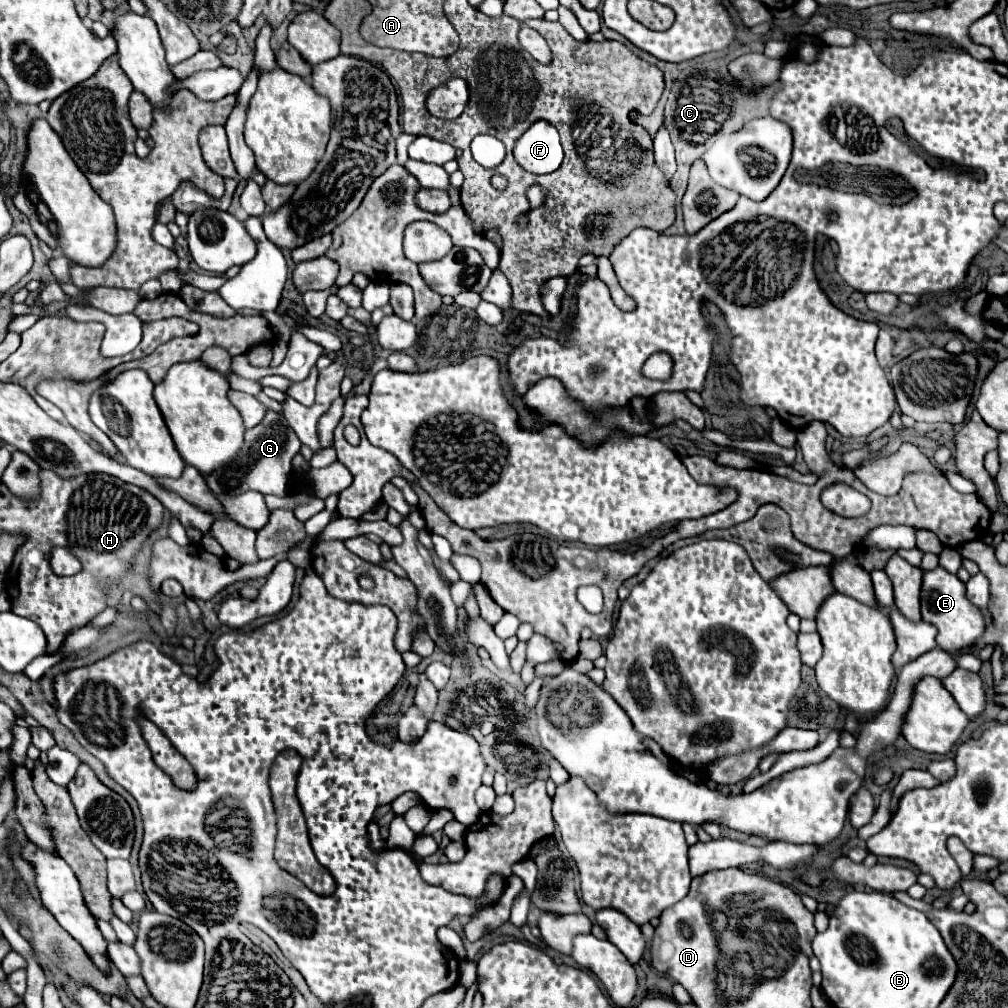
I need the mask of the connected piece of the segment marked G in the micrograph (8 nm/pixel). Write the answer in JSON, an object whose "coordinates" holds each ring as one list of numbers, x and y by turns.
{"coordinates":[[268,410,266,418,246,430,242,450,238,452,238,458,234,462,228,462,226,466,214,470,214,474,206,476,206,484,214,494,242,494,248,490,256,490,260,494,274,494,274,496,286,496,288,494,288,478,292,472,292,458,300,452,302,442,290,430,290,424,286,418,278,412]]}

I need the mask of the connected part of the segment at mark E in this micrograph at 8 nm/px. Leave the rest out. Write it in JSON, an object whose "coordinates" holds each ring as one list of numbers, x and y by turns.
{"coordinates":[[942,566,922,572,922,590,920,590,920,610,922,618,938,628,936,642,946,652,958,652,962,648,968,648,974,644,986,628,984,616,976,606,970,606,970,600,966,598,964,584,958,580,958,576,950,574]]}

